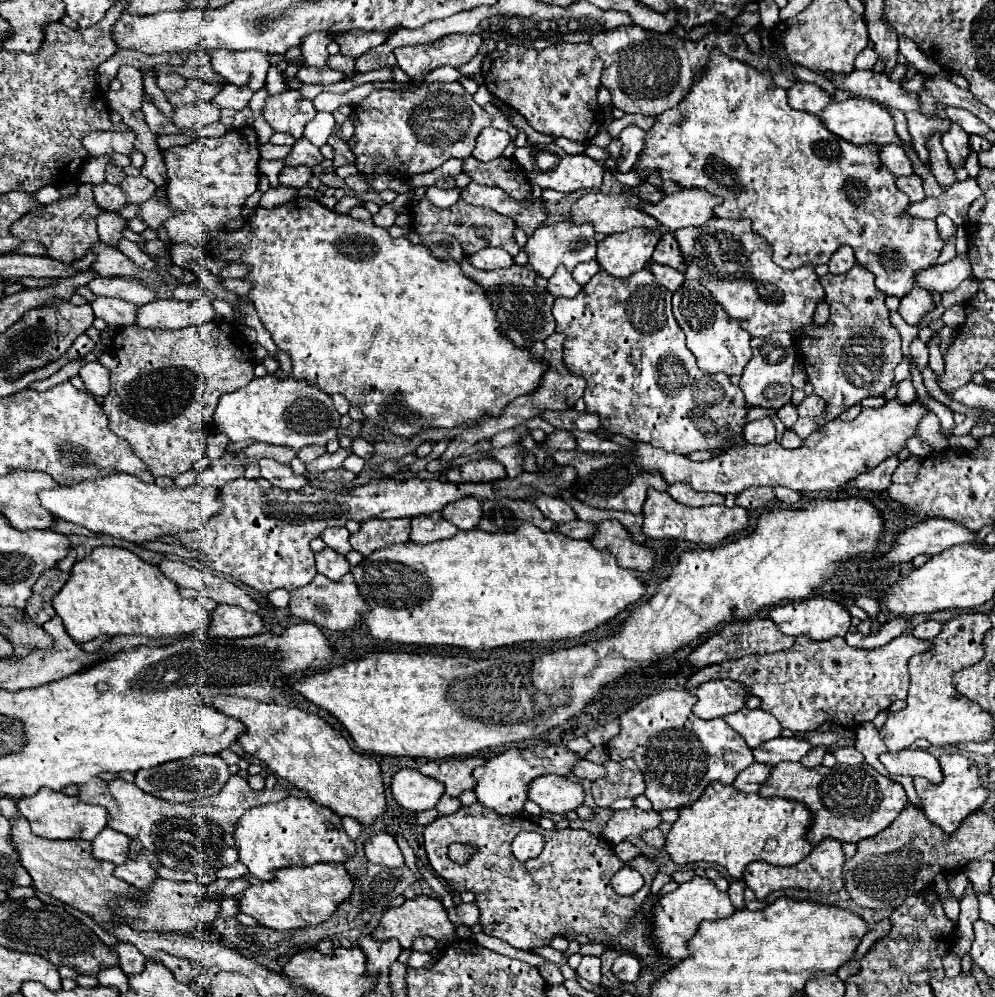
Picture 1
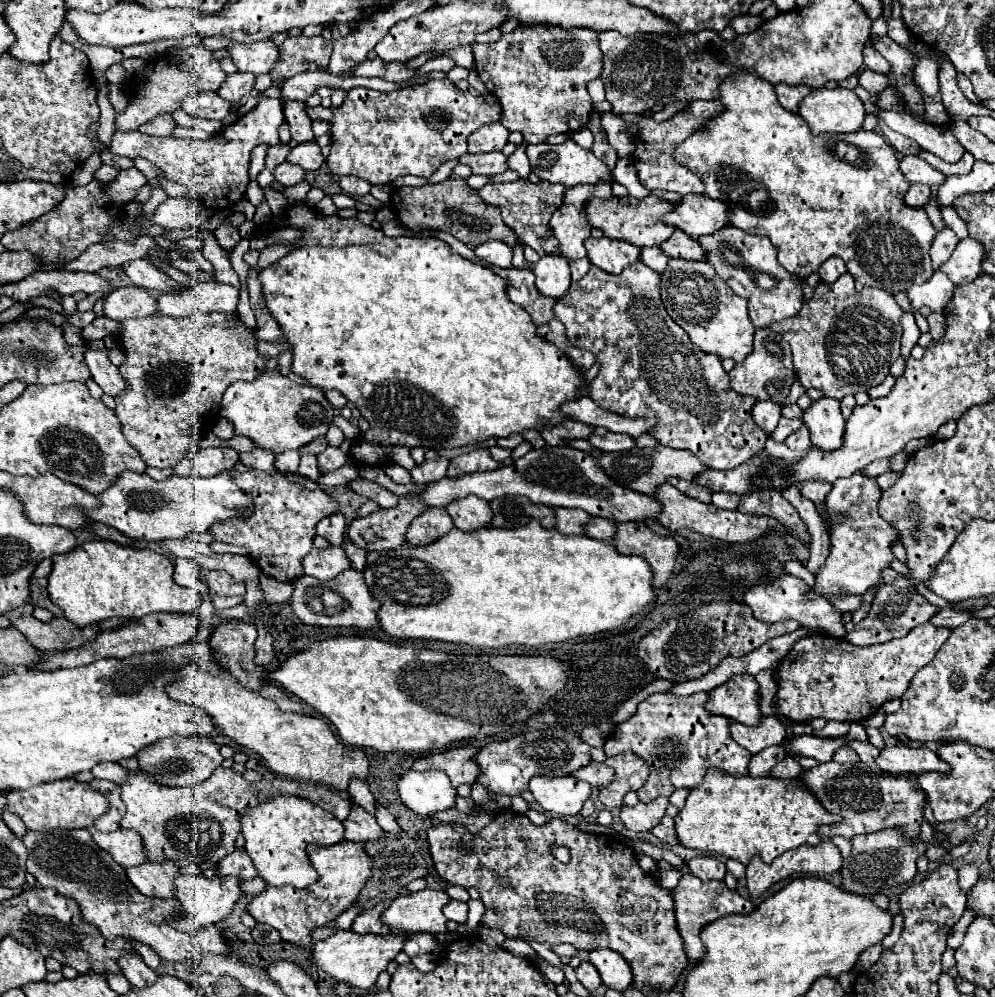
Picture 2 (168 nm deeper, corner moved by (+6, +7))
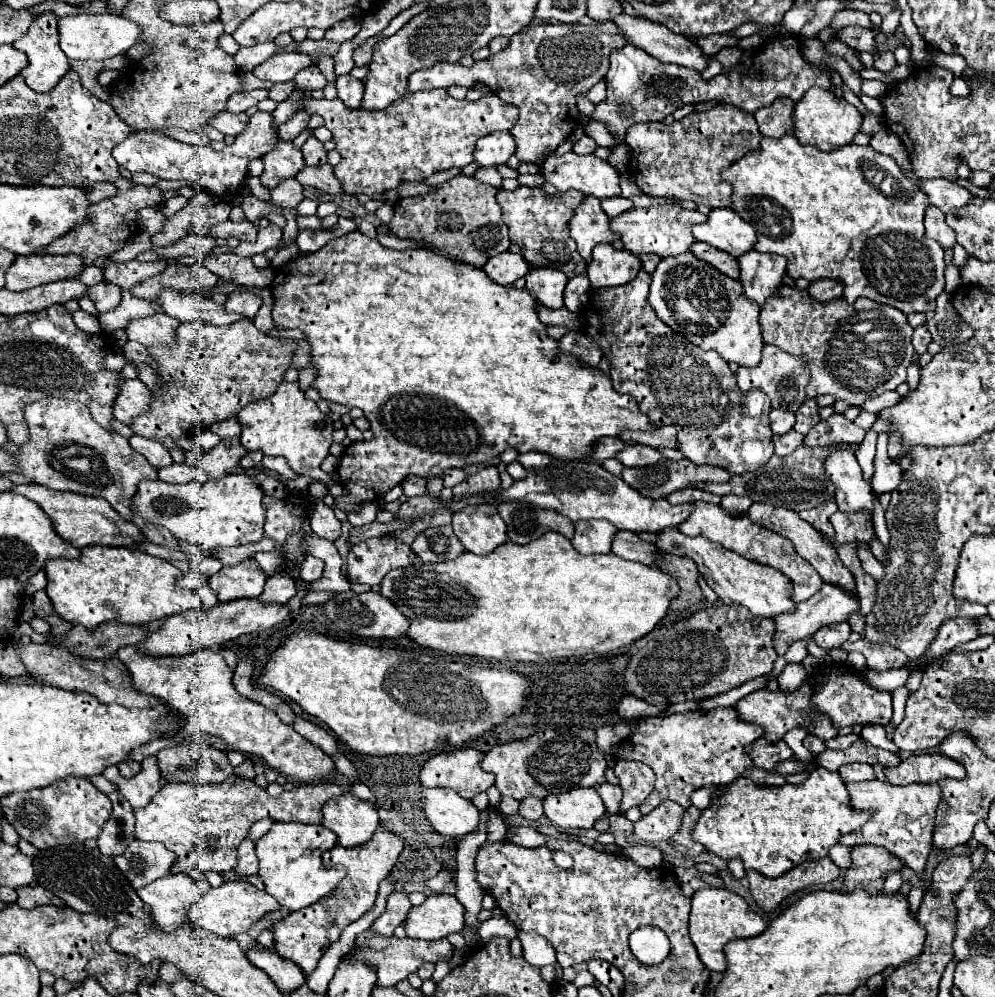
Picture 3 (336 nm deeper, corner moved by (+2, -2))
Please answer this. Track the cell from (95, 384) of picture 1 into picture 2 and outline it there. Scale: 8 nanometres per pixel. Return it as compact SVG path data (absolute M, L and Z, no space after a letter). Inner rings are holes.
M102 349L102 351L86 351L84 353L84 363L90 369L92 379L102 387L102 391L106 395L114 397L116 393L120 393L120 391L126 389L124 379L118 373L118 367L114 367L108 361L106 349Z

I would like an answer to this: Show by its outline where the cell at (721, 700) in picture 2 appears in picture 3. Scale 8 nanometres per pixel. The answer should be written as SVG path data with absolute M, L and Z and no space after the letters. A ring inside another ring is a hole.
M806 678L806 680L802 682L802 686L800 686L798 690L794 690L794 692L784 692L784 690L770 692L770 690L764 688L764 690L752 692L752 694L748 694L746 698L742 698L742 700L736 704L736 710L738 710L738 714L740 714L744 720L762 726L762 728L766 730L764 738L766 738L768 742L772 742L772 744L776 744L778 740L782 740L784 734L786 734L788 730L792 730L792 728L804 728L804 730L808 730L812 736L818 736L818 738L822 738L822 740L826 742L826 740L834 738L834 736L838 734L838 728L832 724L830 718L826 718L826 716L822 716L822 714L818 714L818 712L812 710L812 688L814 688L814 686L812 686L812 678Z

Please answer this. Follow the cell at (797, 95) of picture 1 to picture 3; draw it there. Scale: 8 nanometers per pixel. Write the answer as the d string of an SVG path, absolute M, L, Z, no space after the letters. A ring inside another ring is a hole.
M774 102L772 106L764 106L754 112L758 128L768 138L782 138L792 130L792 102Z

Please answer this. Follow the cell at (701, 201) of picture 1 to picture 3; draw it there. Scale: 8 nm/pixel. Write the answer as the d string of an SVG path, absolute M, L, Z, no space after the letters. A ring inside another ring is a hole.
M714 208L704 226L694 226L694 238L736 258L754 250L758 242L756 230L730 208Z

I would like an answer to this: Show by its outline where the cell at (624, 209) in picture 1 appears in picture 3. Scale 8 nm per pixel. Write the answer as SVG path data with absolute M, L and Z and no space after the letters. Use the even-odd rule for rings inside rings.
M648 206L648 208L632 208L618 218L610 220L612 232L622 236L624 248L630 250L632 254L658 254L662 258L666 256L676 256L682 252L688 252L690 246L696 242L692 236L692 226L702 224L708 218L696 210L686 210L682 206Z

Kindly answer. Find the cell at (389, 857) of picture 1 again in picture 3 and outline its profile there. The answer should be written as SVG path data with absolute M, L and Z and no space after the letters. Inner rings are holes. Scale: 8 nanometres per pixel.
M344 792L324 802L320 824L338 836L340 846L350 848L368 842L376 832L380 818L372 802L360 800L352 792Z

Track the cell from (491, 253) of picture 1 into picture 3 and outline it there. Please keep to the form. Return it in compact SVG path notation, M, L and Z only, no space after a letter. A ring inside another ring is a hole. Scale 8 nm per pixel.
M502 252L490 258L484 266L484 272L488 278L496 284L502 286L512 286L518 278L526 276L532 266L522 258L522 254L512 254L512 252Z

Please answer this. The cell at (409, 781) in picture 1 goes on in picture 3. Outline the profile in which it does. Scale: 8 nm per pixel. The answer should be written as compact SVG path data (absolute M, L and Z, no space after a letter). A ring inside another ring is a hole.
M424 788L422 794L422 810L436 832L450 838L462 838L478 830L480 812L470 800L460 798L460 794L454 790L444 788Z

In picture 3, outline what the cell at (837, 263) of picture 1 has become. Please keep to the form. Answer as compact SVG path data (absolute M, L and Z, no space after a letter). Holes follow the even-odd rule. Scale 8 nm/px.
M814 280L808 286L808 294L814 300L822 302L822 304L830 302L830 300L836 300L842 294L842 282L836 282L836 280Z

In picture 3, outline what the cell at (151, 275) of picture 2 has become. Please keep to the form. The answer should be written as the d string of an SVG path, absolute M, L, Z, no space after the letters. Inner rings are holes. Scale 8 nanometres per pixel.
M164 290L160 294L160 304L166 314L170 314L172 318L178 318L180 322L206 320L214 326L226 326L226 324L232 324L232 322L238 322L244 318L242 314L226 312L222 304L216 304L216 302L200 298L200 296L174 294L174 290Z

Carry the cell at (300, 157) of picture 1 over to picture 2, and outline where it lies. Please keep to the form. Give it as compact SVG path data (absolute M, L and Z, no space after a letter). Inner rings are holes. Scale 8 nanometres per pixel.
M306 141L306 143L300 143L300 145L292 147L286 159L288 159L290 163L300 165L300 167L306 169L306 171L316 171L316 169L320 169L320 165L322 165L322 161L324 161L324 157L322 157L320 147L318 147L316 141Z

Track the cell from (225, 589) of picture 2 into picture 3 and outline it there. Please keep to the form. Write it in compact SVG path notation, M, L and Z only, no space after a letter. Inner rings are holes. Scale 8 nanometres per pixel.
M248 558L236 566L222 566L222 570L210 578L210 588L216 592L220 602L256 598L262 594L266 578L268 576L260 570L254 558Z

